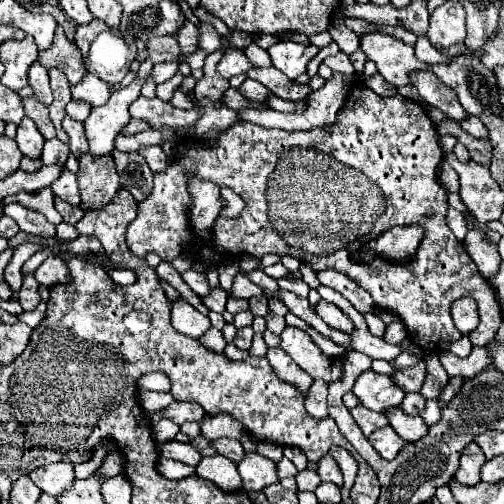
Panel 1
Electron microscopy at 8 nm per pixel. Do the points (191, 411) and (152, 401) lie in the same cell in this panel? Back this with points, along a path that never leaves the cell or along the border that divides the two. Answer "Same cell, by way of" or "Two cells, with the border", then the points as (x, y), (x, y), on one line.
Two cells, with the border (149, 413), (159, 412), (161, 409), (167, 408), (168, 404), (174, 403), (175, 401)

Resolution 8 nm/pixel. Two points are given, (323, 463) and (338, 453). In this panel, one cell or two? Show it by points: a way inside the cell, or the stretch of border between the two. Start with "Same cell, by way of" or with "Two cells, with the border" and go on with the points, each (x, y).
Two cells, with the border (328, 453), (330, 456), (332, 456), (332, 458), (334, 458), (336, 464), (338, 464), (340, 470), (342, 471), (343, 484), (341, 487)

